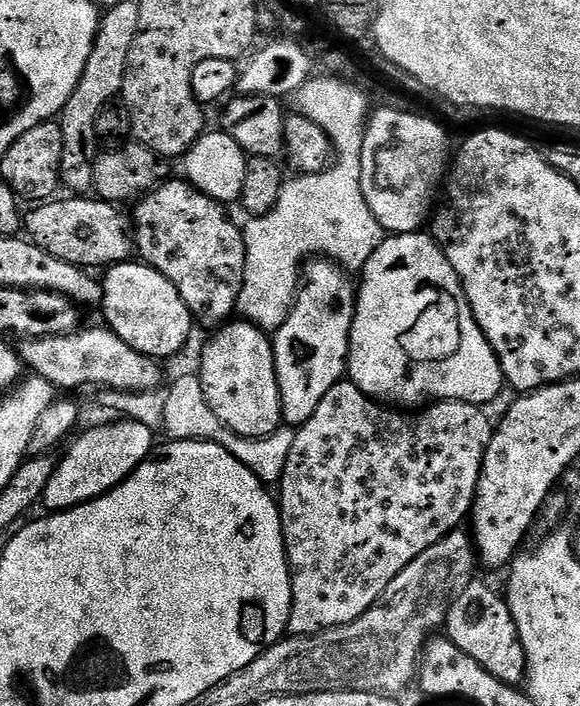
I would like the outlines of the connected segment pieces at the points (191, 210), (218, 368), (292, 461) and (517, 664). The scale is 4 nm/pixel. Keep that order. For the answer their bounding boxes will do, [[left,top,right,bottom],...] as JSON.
[[134,179,246,325],[198,318,282,438],[278,378,494,636],[444,584,526,685]]

